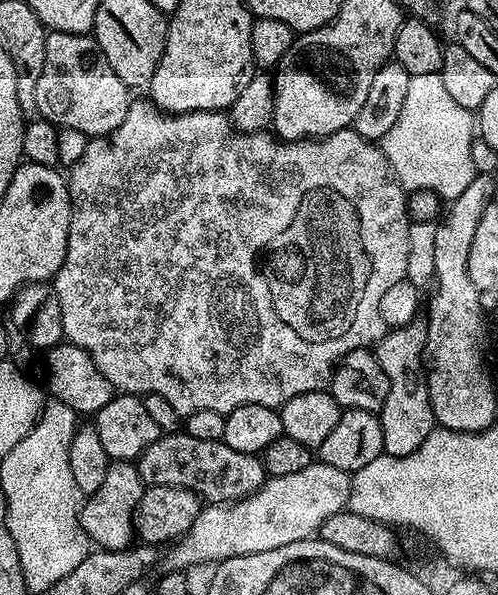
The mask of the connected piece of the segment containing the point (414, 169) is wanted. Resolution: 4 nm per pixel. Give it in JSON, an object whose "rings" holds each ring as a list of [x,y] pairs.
{"rings":[[[439,74],[411,77],[409,93],[405,96],[405,105],[401,107],[401,116],[397,116],[397,124],[385,132],[381,139],[381,149],[393,168],[395,178],[407,192],[426,192],[440,200],[450,200],[461,196],[465,188],[475,179],[477,171],[473,168],[473,152],[471,145],[477,136],[477,122],[472,111],[461,108],[457,100],[449,97],[445,84],[441,84]]]}

